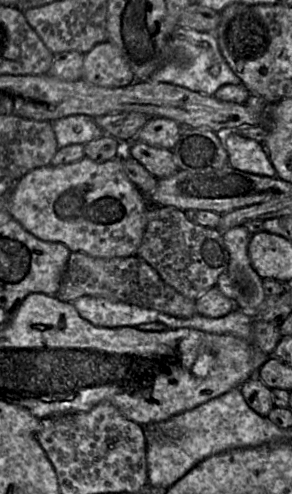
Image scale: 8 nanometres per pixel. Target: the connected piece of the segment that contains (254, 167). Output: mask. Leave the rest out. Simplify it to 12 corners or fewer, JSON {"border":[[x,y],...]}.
{"border":[[229,130],[223,146],[231,167],[276,177],[262,143]]}

